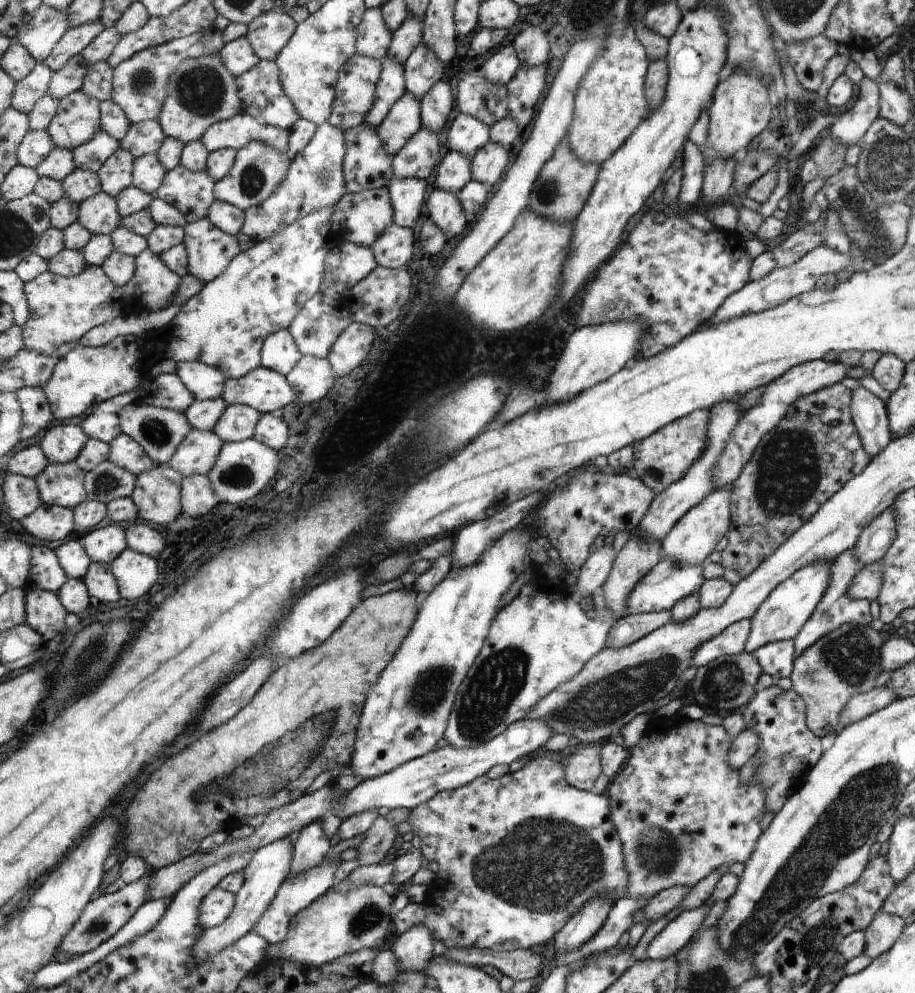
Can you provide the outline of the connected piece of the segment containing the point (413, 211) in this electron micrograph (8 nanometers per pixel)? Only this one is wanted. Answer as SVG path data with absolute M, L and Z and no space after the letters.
M394 176L387 187L394 212L393 223L414 229L424 204L426 180Z

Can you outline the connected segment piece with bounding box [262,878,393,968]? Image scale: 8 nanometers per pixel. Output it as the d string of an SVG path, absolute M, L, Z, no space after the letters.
M348 878L342 880L296 916L282 942L268 944L264 948L263 960L292 960L318 968L361 949L379 949L380 944L376 942L386 938L390 926L390 908L393 908L392 898L384 889L374 884L354 886L354 882L348 882Z

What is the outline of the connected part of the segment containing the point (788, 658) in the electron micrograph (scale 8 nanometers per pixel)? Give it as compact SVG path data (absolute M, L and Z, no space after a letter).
M794 639L766 643L761 649L757 649L753 656L760 664L762 673L770 675L775 681L789 678L795 662Z

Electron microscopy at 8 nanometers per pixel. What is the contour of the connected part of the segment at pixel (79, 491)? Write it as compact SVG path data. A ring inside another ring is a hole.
M77 461L67 464L52 463L45 473L37 477L42 499L50 505L76 509L89 500L86 489L88 472Z

